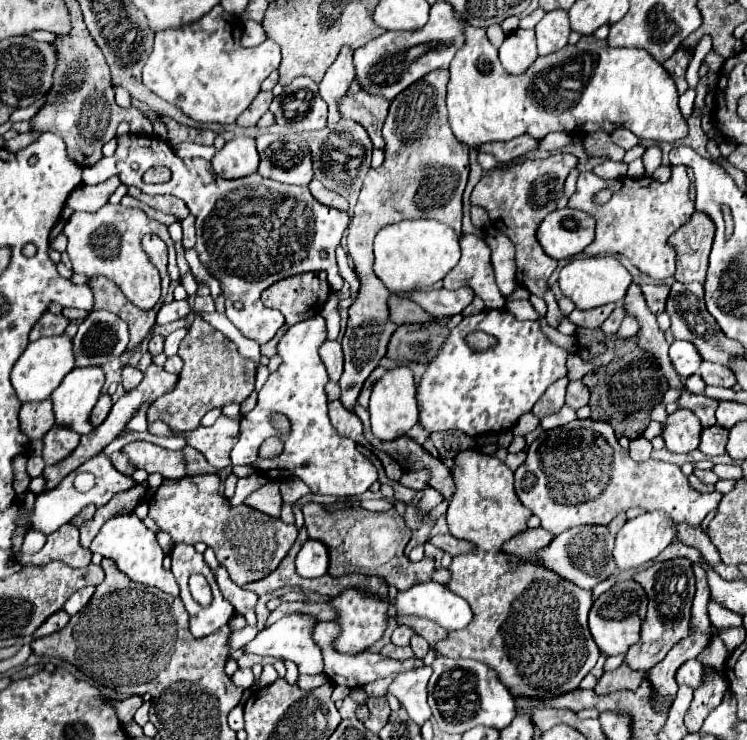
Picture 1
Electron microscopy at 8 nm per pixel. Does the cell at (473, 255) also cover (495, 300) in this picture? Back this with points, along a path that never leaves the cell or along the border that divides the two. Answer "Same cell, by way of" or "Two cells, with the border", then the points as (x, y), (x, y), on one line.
Same cell, by way of (481, 278)

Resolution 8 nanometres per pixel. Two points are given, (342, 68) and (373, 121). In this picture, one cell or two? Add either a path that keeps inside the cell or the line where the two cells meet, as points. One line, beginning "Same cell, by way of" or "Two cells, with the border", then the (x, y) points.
Two cells, with the border (341, 117), (341, 114), (339, 113), (339, 101), (342, 101), (346, 97), (347, 91), (350, 89), (351, 83), (355, 79)

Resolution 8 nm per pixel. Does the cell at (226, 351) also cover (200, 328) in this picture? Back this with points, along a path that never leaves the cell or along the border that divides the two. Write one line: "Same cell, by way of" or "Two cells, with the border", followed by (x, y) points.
Same cell, by way of (210, 340)

